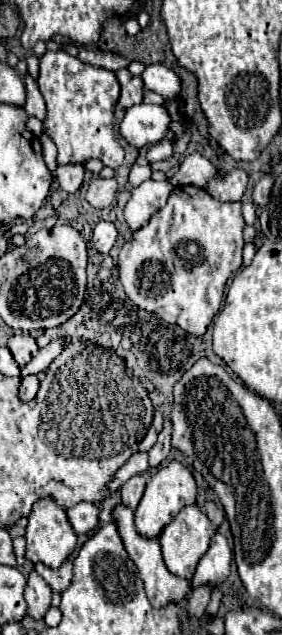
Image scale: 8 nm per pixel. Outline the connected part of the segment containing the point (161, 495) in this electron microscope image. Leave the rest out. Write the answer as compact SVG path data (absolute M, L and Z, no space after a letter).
M171 461L167 467L159 469L145 487L145 493L135 509L135 529L139 531L139 535L147 537L147 539L157 539L159 533L163 531L165 525L171 523L171 519L185 507L185 505L193 505L197 499L197 485L195 479L191 475L191 471L187 467L183 467L179 461Z

